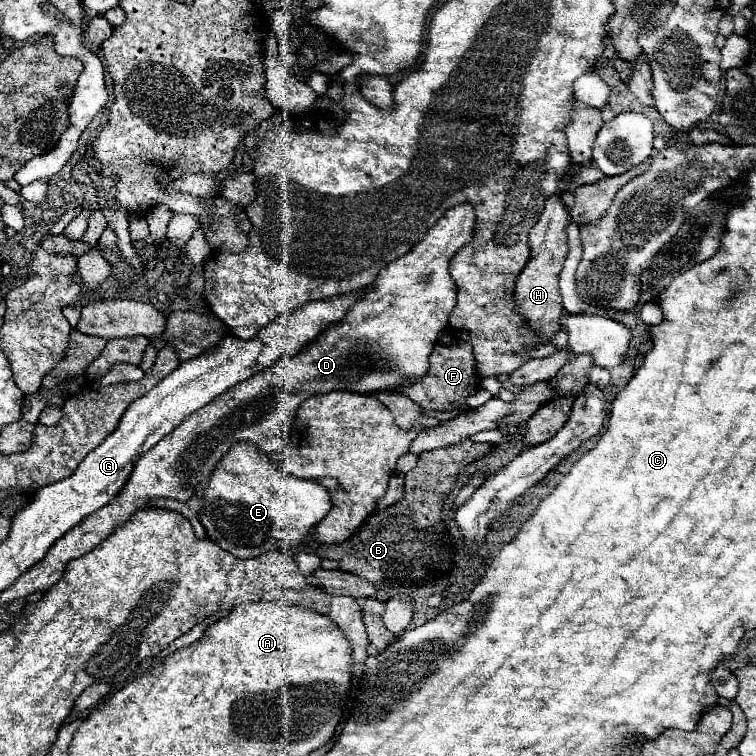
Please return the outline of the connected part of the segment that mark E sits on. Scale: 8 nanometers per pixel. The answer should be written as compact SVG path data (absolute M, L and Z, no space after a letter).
M239 440L231 444L211 474L199 522L219 548L239 558L255 558L277 546L299 544L329 508L331 498L323 486L283 472L255 444Z

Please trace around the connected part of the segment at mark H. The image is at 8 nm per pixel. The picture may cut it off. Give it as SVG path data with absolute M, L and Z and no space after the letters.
M561 194L551 196L545 202L545 208L529 234L531 260L523 268L523 272L517 276L517 288L515 288L517 310L523 314L527 324L545 338L555 336L555 332L561 328L561 316L565 314L565 310L561 308L561 292L559 292L557 276L561 272L561 264L563 264L565 252L567 252L565 228L569 224L571 224L571 214L569 214L569 208L565 208L565 204L563 204Z

